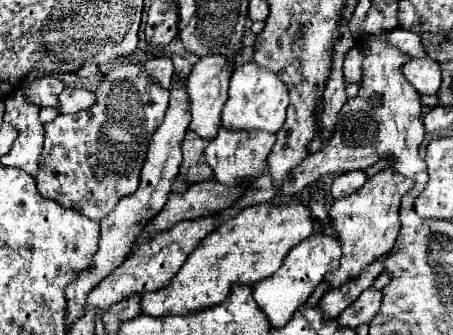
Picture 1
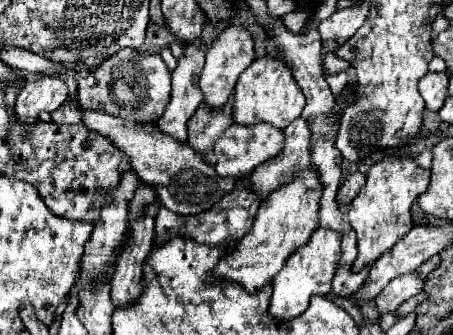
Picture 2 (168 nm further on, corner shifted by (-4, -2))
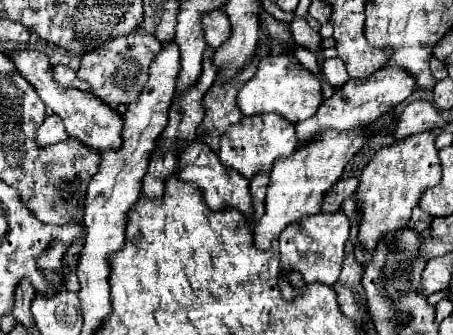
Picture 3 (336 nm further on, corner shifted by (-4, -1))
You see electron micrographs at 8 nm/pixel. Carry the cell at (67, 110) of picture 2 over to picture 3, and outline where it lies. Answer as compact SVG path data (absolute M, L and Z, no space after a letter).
M56 115L46 117L46 121L40 125L40 129L36 133L36 145L38 147L48 147L48 145L60 143L66 139L68 139L68 135L64 133L64 123Z

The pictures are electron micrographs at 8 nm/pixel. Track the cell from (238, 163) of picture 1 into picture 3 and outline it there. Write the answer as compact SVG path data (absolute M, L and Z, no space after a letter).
M262 113L260 117L242 117L240 123L230 125L220 139L220 161L224 165L236 169L242 177L252 179L256 173L270 173L272 163L278 157L288 157L296 151L298 137L296 129L290 121L284 121L284 117L274 117L274 113Z

